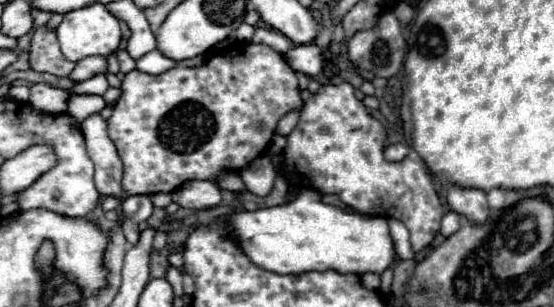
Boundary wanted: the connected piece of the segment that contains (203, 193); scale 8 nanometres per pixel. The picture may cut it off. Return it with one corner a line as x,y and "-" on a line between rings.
188,181
174,189
170,195
174,203
186,209
208,209
222,201
222,191
212,181

